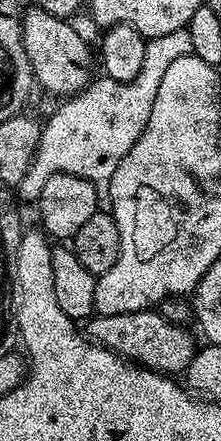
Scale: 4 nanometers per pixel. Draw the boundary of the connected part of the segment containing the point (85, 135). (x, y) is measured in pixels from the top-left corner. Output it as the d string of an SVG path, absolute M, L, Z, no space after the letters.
M188 29L155 37L146 42L143 69L139 69L139 77L135 77L135 81L124 83L97 77L82 91L58 102L61 104L50 113L49 120L44 120L37 152L27 169L27 177L17 184L16 194L24 202L26 199L29 205L36 204L39 193L43 193L43 185L47 185L47 177L55 173L71 173L91 181L97 190L98 204L105 209L111 208L111 177L115 177L115 169L119 169L119 161L127 157L131 145L139 141L151 117L151 108L155 106L163 76L179 57L191 54L191 33Z

